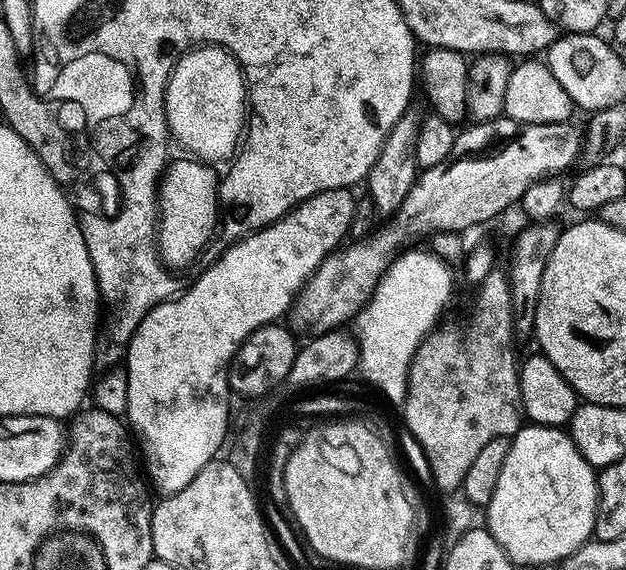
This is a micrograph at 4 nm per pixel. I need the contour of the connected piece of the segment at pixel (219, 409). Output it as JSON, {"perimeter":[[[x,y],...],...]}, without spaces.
{"perimeter":[[[349,188],[319,192],[315,196],[308,198],[307,201],[300,202],[299,205],[294,206],[279,221],[272,222],[270,226],[262,226],[244,235],[240,240],[234,241],[233,245],[224,247],[216,255],[218,258],[190,284],[189,290],[182,289],[180,293],[170,298],[169,301],[161,302],[154,310],[147,312],[147,316],[133,333],[133,338],[129,341],[127,347],[127,363],[129,362],[129,366],[127,365],[127,373],[129,375],[129,383],[127,384],[127,404],[129,405],[127,422],[131,427],[132,433],[136,437],[138,434],[145,441],[145,458],[149,461],[147,478],[151,483],[152,489],[156,493],[158,490],[158,495],[174,494],[183,488],[187,488],[187,484],[191,484],[191,480],[195,480],[195,476],[199,476],[201,469],[218,457],[217,448],[225,436],[225,429],[229,426],[229,398],[231,399],[231,391],[229,389],[229,376],[226,367],[232,363],[233,357],[237,354],[237,347],[241,343],[246,342],[260,326],[268,326],[284,319],[281,317],[288,310],[291,310],[291,307],[296,303],[297,295],[301,293],[301,289],[305,286],[307,279],[317,271],[319,264],[328,254],[332,254],[334,250],[338,249],[346,241],[349,225],[357,207],[353,193],[354,191]]]}

